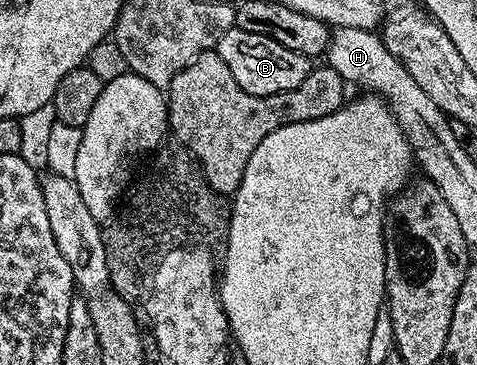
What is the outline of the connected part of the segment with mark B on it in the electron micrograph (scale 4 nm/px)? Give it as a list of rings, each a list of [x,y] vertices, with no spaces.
[[[233,27],[220,37],[217,45],[218,56],[228,65],[232,77],[244,89],[253,95],[271,95],[272,93],[284,93],[288,89],[296,89],[304,77],[312,69],[309,58],[292,49],[284,49],[280,41],[272,41],[272,37],[259,37],[257,33],[244,33],[244,29]]]

